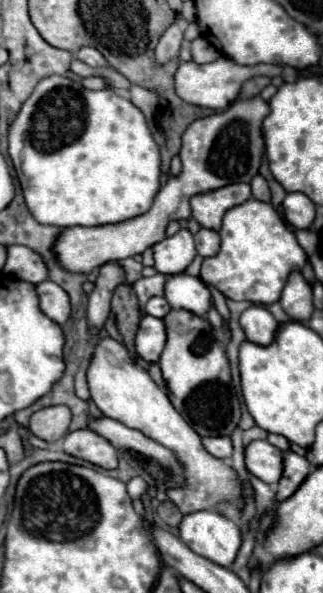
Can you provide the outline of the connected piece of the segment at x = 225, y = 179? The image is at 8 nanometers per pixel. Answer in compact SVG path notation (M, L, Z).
M255 96L251 100L237 100L225 112L197 118L183 132L183 146L179 152L179 158L183 162L181 174L169 176L167 184L157 192L153 206L145 214L117 224L105 224L95 228L63 228L51 246L55 262L67 272L89 274L105 262L117 262L129 256L137 256L145 248L151 248L165 238L165 228L171 220L187 220L191 216L191 196L235 182L249 182L253 176L259 174L259 164L265 148L261 136L261 122L267 112L267 102Z

